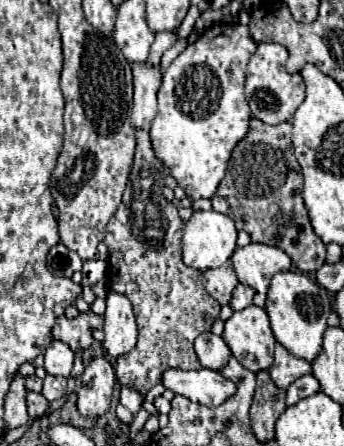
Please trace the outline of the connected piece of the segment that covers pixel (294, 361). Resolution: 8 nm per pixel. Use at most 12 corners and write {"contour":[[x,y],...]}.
{"contour":[[276,344],[270,372],[274,384],[286,390],[296,378],[312,372],[306,360]]}

